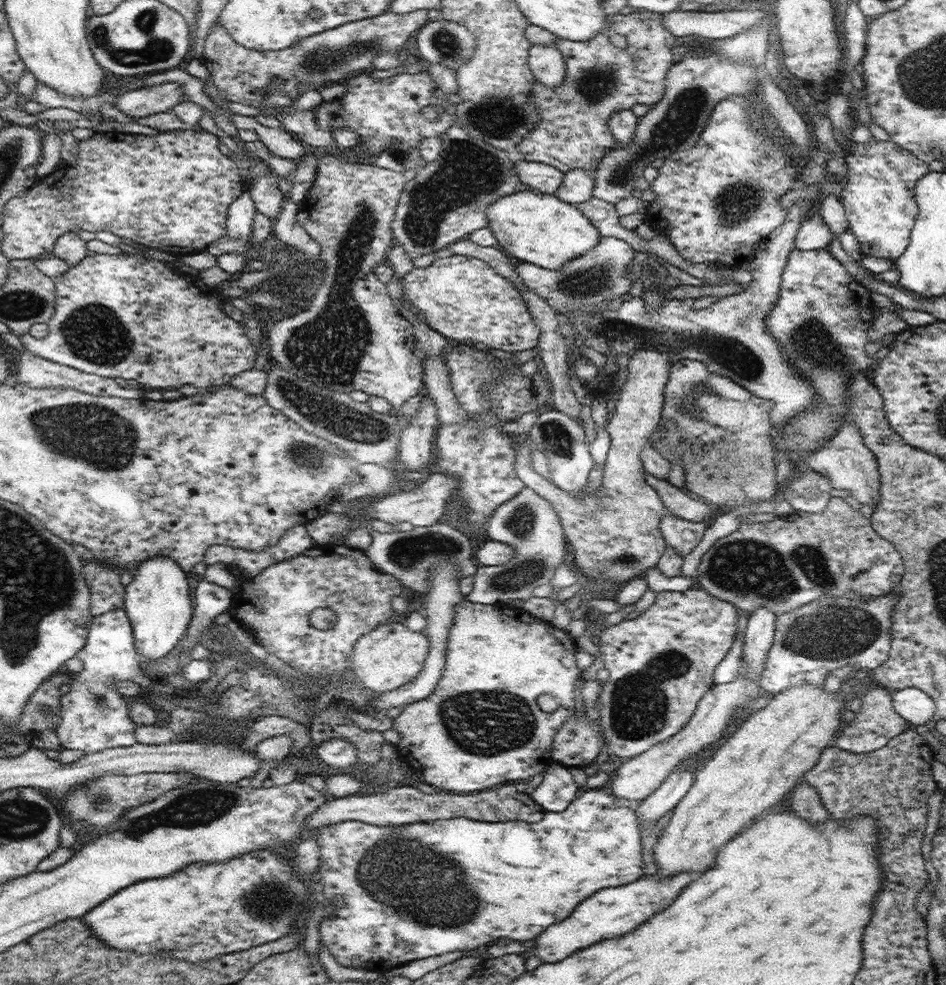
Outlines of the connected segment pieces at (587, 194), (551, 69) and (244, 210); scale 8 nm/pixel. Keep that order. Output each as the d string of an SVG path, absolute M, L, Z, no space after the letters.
M577 168L565 173L560 188L556 191L558 200L577 205L593 197L595 179L593 173Z
M532 43L528 60L530 70L538 82L548 88L556 88L563 83L566 76L566 64L556 46Z
M248 187L245 192L234 203L229 206L226 221L226 234L230 238L238 240L250 240L253 234L254 215L257 208L255 207Z

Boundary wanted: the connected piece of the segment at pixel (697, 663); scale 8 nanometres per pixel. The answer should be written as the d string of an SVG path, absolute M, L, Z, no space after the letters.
M694 585L683 592L668 590L657 592L654 603L649 606L644 613L640 613L640 615L634 619L624 619L622 622L619 622L614 626L607 626L607 628L602 631L601 635L597 638L596 643L599 646L601 654L603 654L605 670L608 672L609 677L608 680L602 684L602 691L600 692L598 699L598 708L601 714L600 722L604 733L604 741L609 747L611 754L618 756L618 758L638 756L639 754L646 752L646 750L651 746L654 746L654 744L674 736L674 734L676 734L681 728L686 726L686 723L690 720L690 717L696 710L698 701L715 683L713 677L716 667L728 654L730 647L733 645L733 642L738 635L736 622L738 622L739 615L740 610L738 610L732 603L727 603L725 600L717 599L715 596L709 595L704 589Z

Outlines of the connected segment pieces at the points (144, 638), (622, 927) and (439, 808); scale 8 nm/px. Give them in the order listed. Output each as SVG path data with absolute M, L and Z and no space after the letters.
M156 555L140 563L130 584L125 586L125 613L130 619L137 651L146 660L158 660L183 640L193 615L188 573L170 557Z
M684 872L674 875L674 877L666 877L662 880L660 878L662 877L658 877L658 874L642 876L628 886L604 888L604 890L596 892L594 896L590 896L582 904L578 904L578 908L566 920L546 928L546 932L542 932L542 936L536 938L536 948L532 954L544 962L554 964L554 962L564 960L566 956L578 952L580 948L588 948L590 944L596 944L606 938L618 938L622 934L628 934L634 928L638 928L644 920L648 920L650 916L668 908L674 902L674 898L682 892L682 888L686 888L690 884L693 876L692 873Z
M511 783L500 784L488 789L481 789L474 793L449 793L438 790L436 793L427 794L416 787L402 786L389 789L384 793L371 795L350 795L326 801L316 812L307 818L307 828L318 828L344 822L357 820L366 824L378 826L400 826L413 822L428 822L440 819L466 817L470 820L484 822L506 822L506 820L522 820L524 822L540 822L545 815L545 810L525 792L519 792Z

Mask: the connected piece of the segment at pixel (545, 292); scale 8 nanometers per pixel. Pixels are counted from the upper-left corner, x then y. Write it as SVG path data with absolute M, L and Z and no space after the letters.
M600 237L598 244L592 250L567 262L558 270L545 269L524 261L515 266L515 269L524 284L543 298L556 314L566 315L567 310L576 309L581 304L605 305L612 300L629 296L628 292L635 280L634 252L630 243L625 240Z

